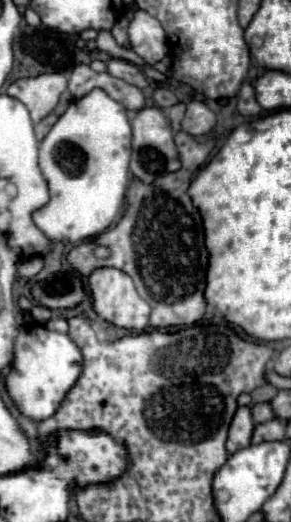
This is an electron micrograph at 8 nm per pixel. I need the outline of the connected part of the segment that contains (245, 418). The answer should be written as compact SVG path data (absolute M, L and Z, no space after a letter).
M240 407L232 419L230 425L230 433L228 433L228 441L226 441L226 449L228 453L236 453L238 449L244 449L250 445L252 441L252 433L254 433L254 419L252 419L252 411L250 407Z

